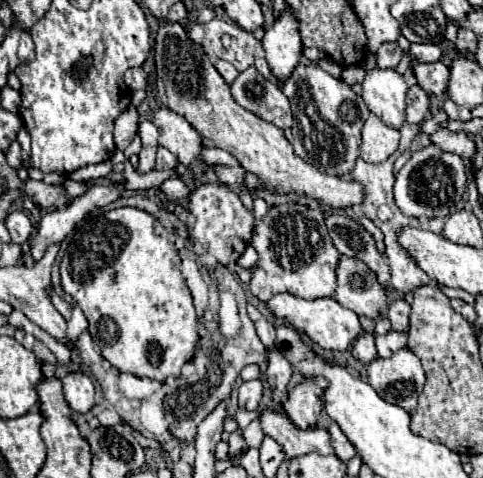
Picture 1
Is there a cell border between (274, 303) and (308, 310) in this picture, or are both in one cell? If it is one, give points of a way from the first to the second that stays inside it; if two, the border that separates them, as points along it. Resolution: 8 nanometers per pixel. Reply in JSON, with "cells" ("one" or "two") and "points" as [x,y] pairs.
{"cells":"one","points":[[291,309]]}

